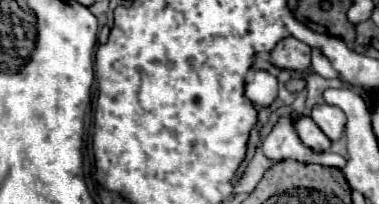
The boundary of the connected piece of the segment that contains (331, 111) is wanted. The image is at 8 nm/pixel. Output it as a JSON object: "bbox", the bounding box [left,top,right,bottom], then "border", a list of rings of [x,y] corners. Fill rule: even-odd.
{"bbox":[311,103,345,141],"border":[[[327,103],[315,105],[311,109],[311,119],[331,141],[337,141],[345,131],[345,115],[341,115],[339,107]]]}

